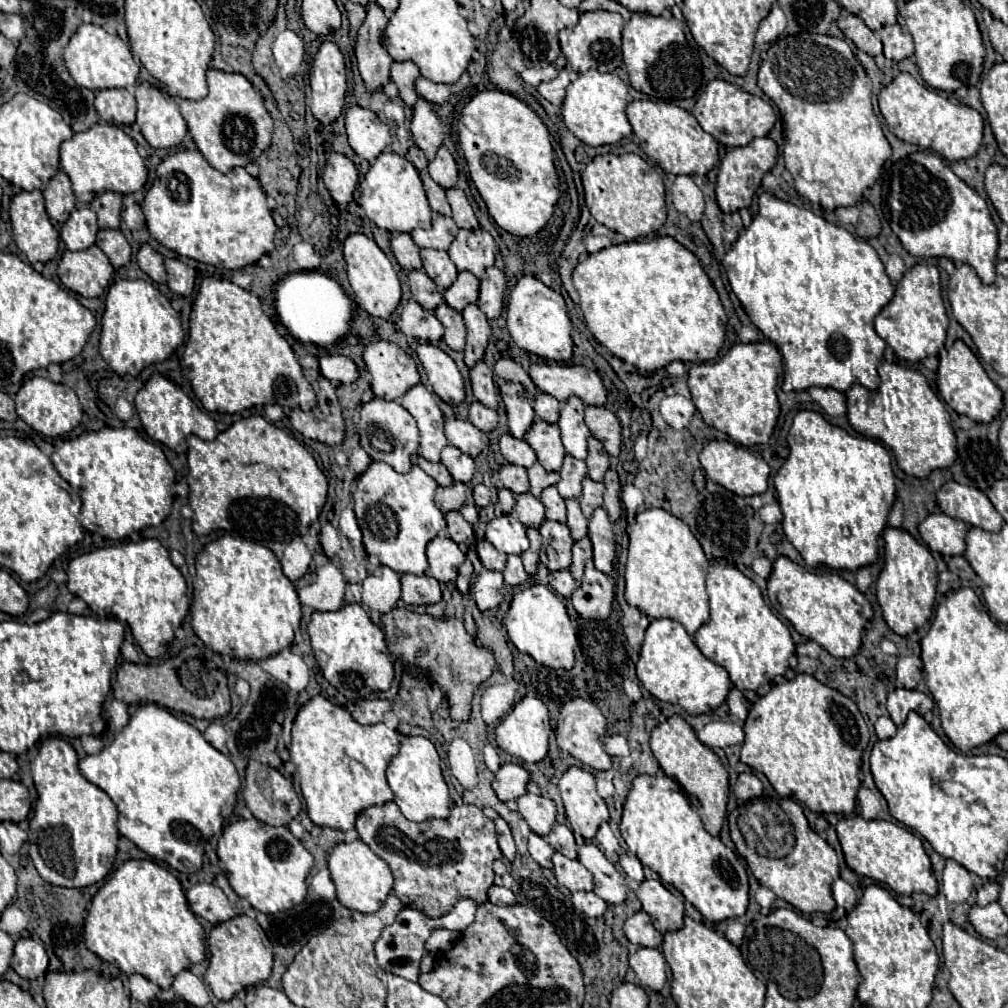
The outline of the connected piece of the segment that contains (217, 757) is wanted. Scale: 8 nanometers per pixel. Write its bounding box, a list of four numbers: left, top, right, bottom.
[79,703,241,873]

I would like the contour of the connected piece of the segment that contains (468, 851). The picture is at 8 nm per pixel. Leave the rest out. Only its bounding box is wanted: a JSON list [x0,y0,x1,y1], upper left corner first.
[355,801,503,917]

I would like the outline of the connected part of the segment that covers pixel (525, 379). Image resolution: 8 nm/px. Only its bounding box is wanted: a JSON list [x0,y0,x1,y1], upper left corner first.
[495,359,539,401]

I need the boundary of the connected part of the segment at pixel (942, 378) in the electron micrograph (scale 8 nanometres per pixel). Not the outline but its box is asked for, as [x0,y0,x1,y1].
[937,341,1003,423]

